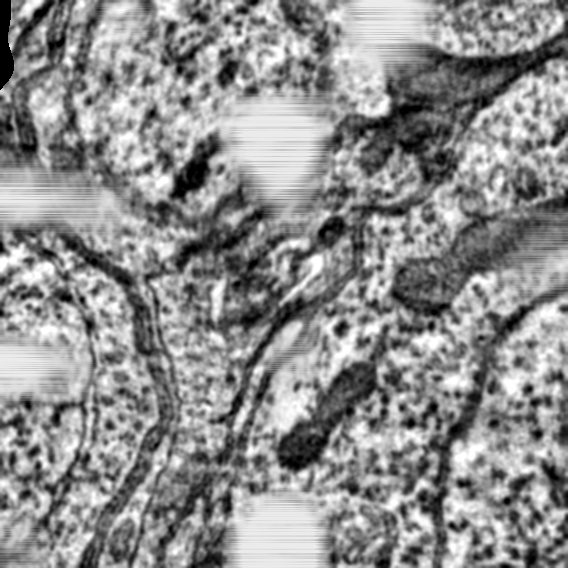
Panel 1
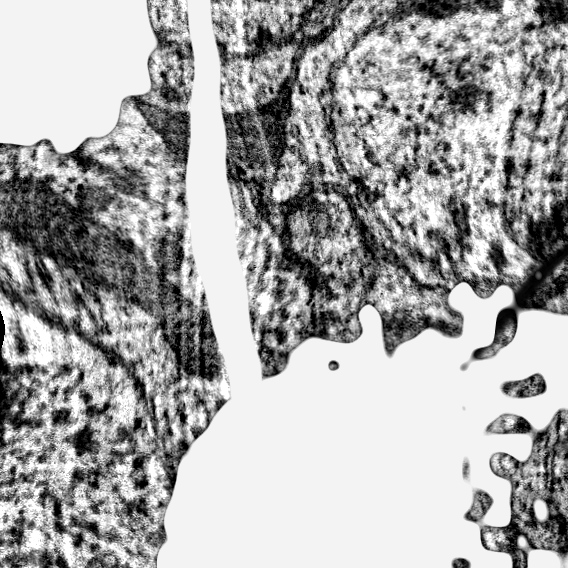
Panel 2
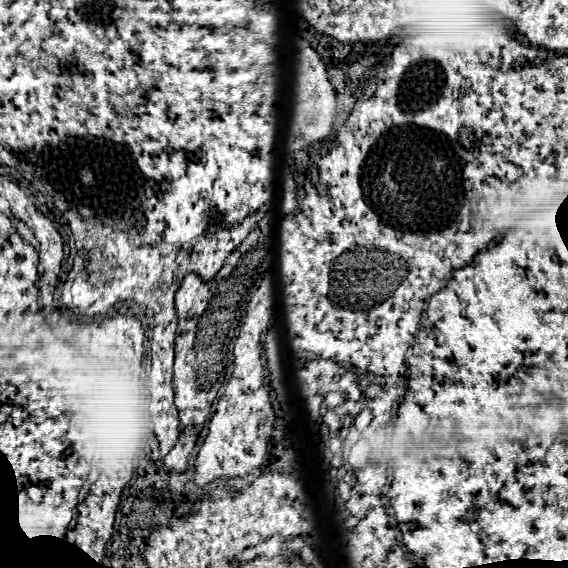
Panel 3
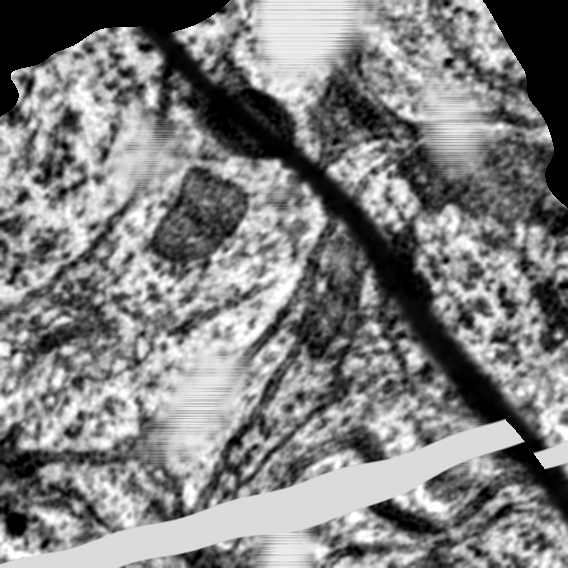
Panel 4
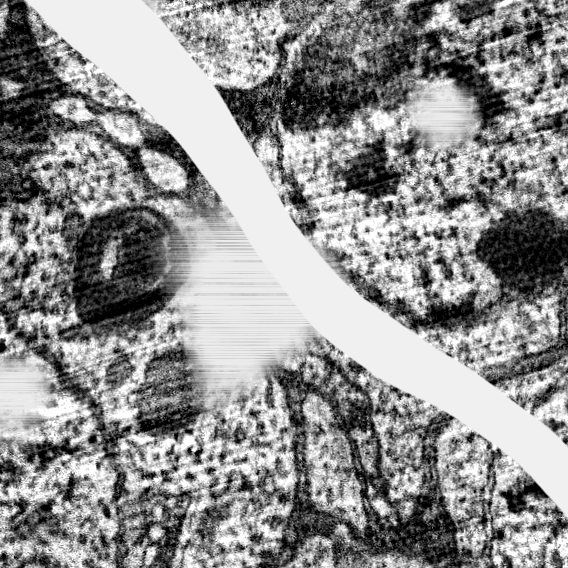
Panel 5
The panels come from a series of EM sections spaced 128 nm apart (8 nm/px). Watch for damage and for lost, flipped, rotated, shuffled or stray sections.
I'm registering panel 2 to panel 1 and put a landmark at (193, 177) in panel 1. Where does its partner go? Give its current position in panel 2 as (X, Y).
(462, 222)

